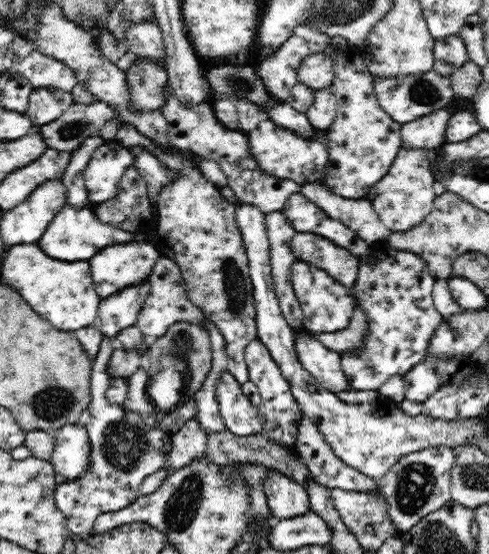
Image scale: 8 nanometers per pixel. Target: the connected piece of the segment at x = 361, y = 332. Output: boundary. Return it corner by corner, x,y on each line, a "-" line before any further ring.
356,307
353,312
353,317
350,319
346,329
333,331
333,333
318,333
312,335
314,339
319,340
327,349
336,351
343,356
346,351
348,353
356,353
362,347
362,341
368,335
367,331
368,318
364,314
364,310

